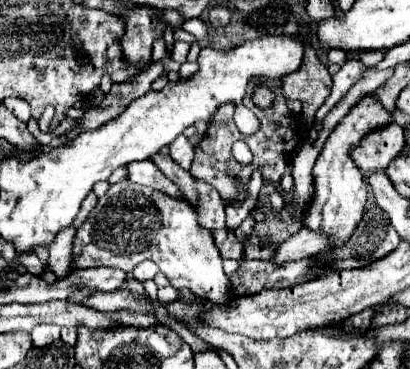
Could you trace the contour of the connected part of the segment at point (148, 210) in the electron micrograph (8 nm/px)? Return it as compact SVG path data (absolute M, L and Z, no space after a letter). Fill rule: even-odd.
M108 190L76 232L72 266L108 266L132 272L142 260L152 260L174 288L190 288L196 296L216 306L224 306L224 302L232 300L230 280L224 274L222 256L212 232L200 226L196 208L188 200L172 198L162 192L152 192L148 198L110 196Z

